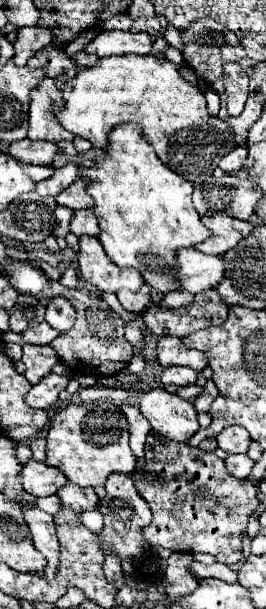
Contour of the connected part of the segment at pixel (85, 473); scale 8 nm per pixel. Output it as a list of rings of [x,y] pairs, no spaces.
[[[113,401],[71,403],[49,423],[47,465],[57,467],[71,483],[81,487],[105,485],[111,473],[133,473],[137,459],[129,449],[129,421]]]

